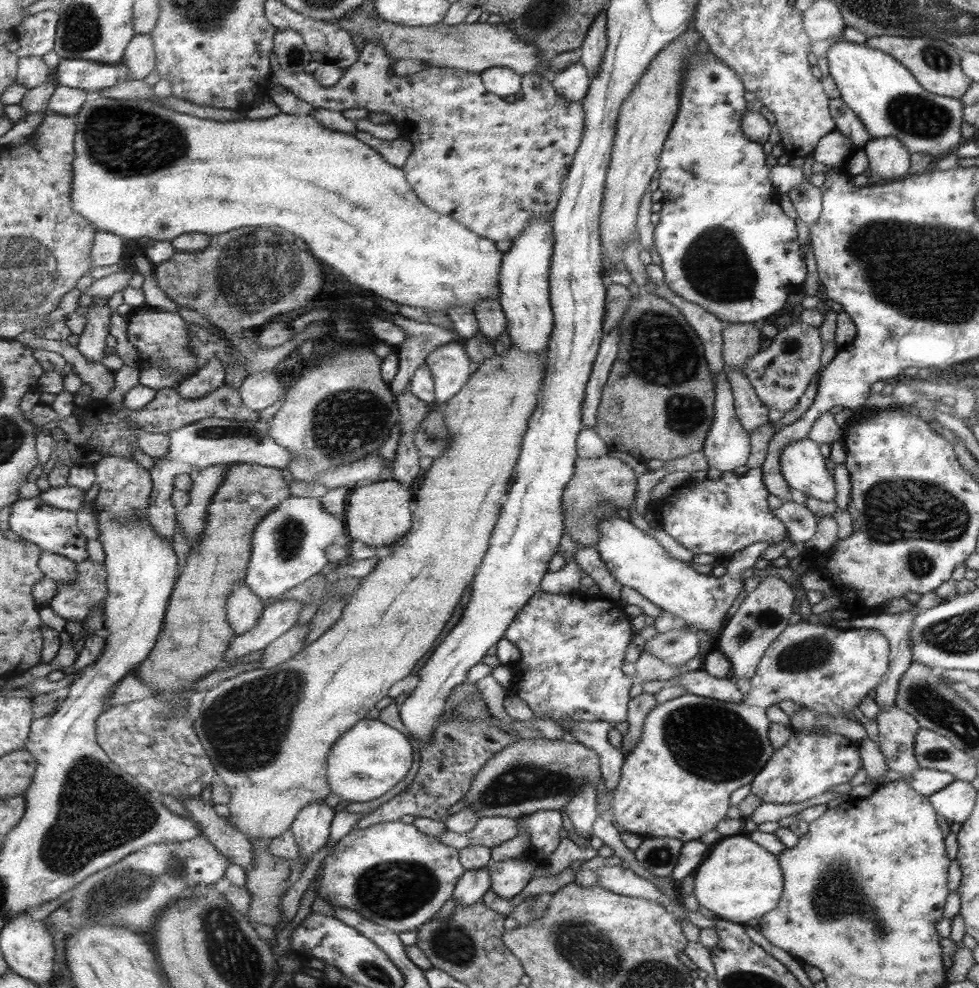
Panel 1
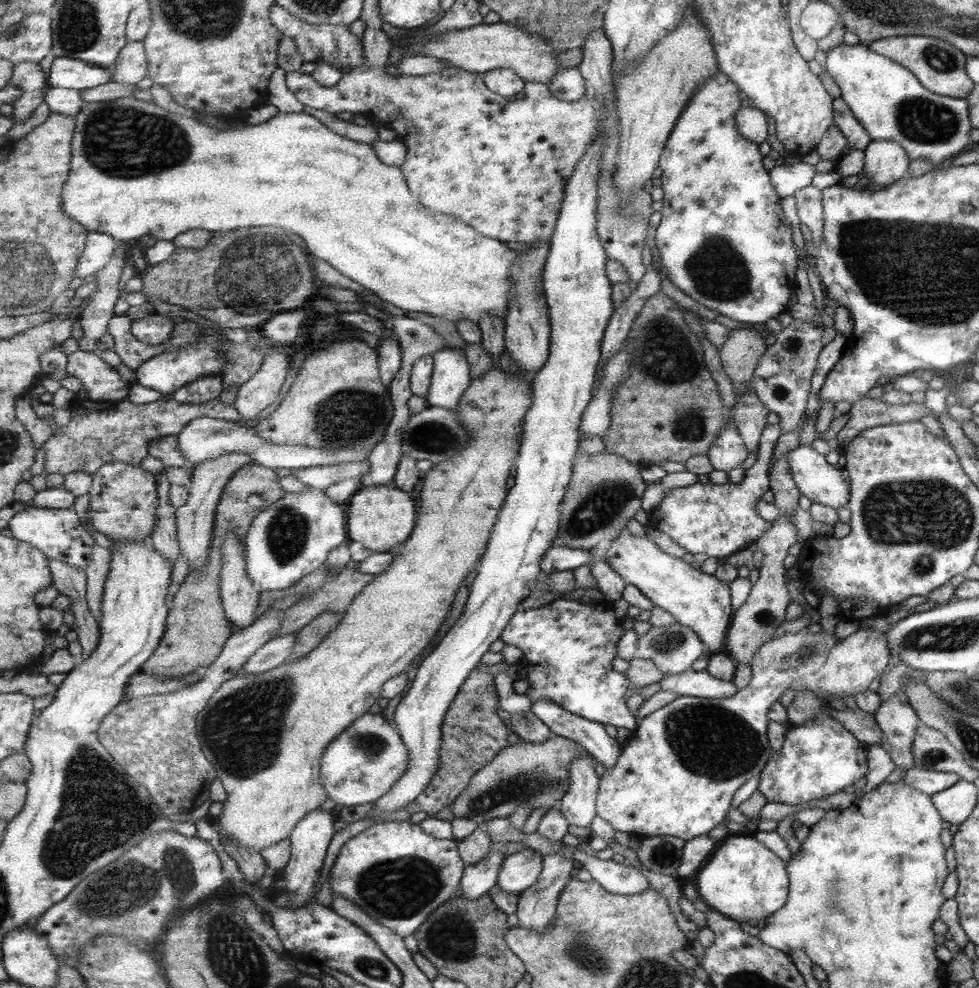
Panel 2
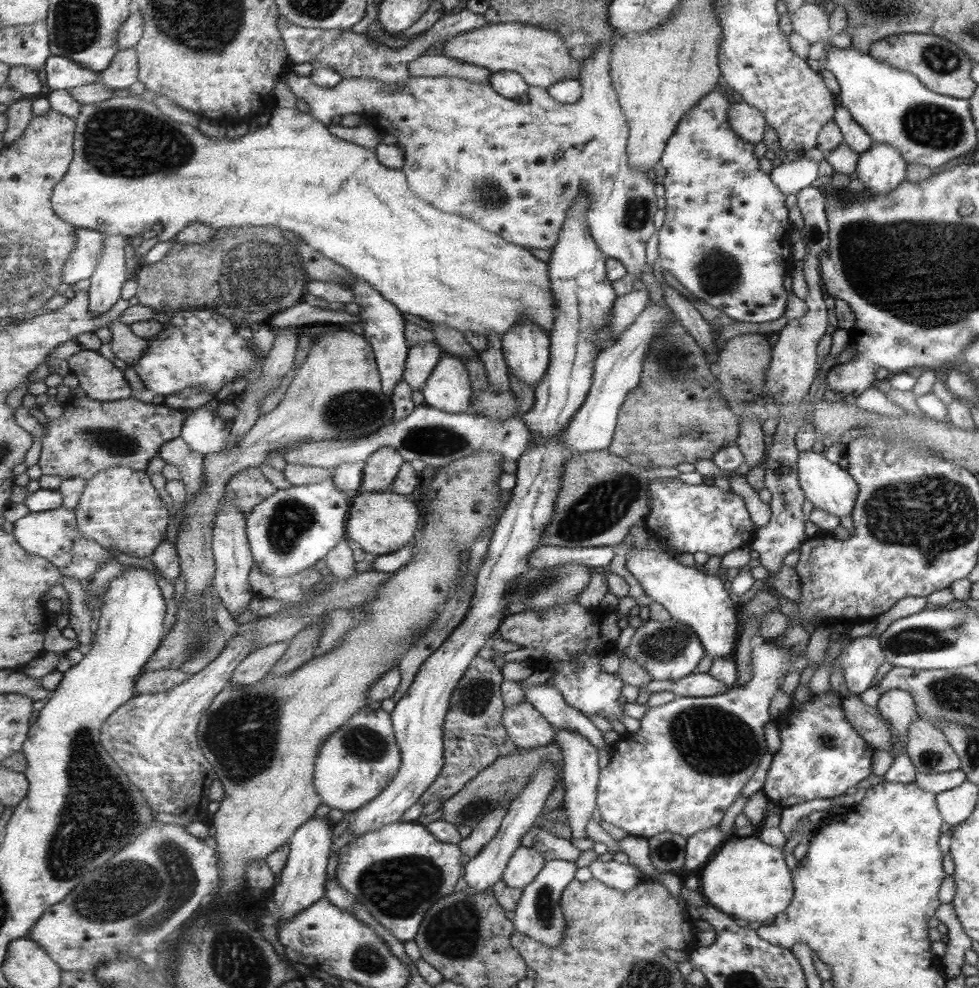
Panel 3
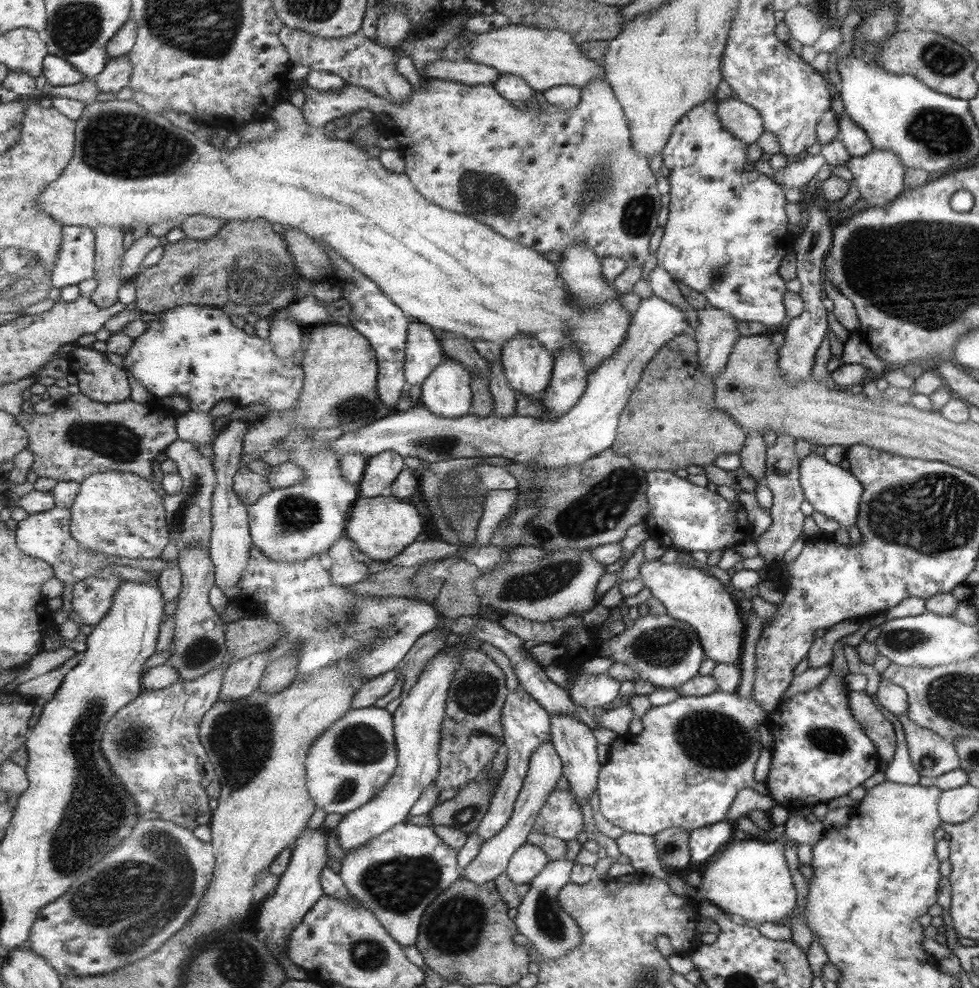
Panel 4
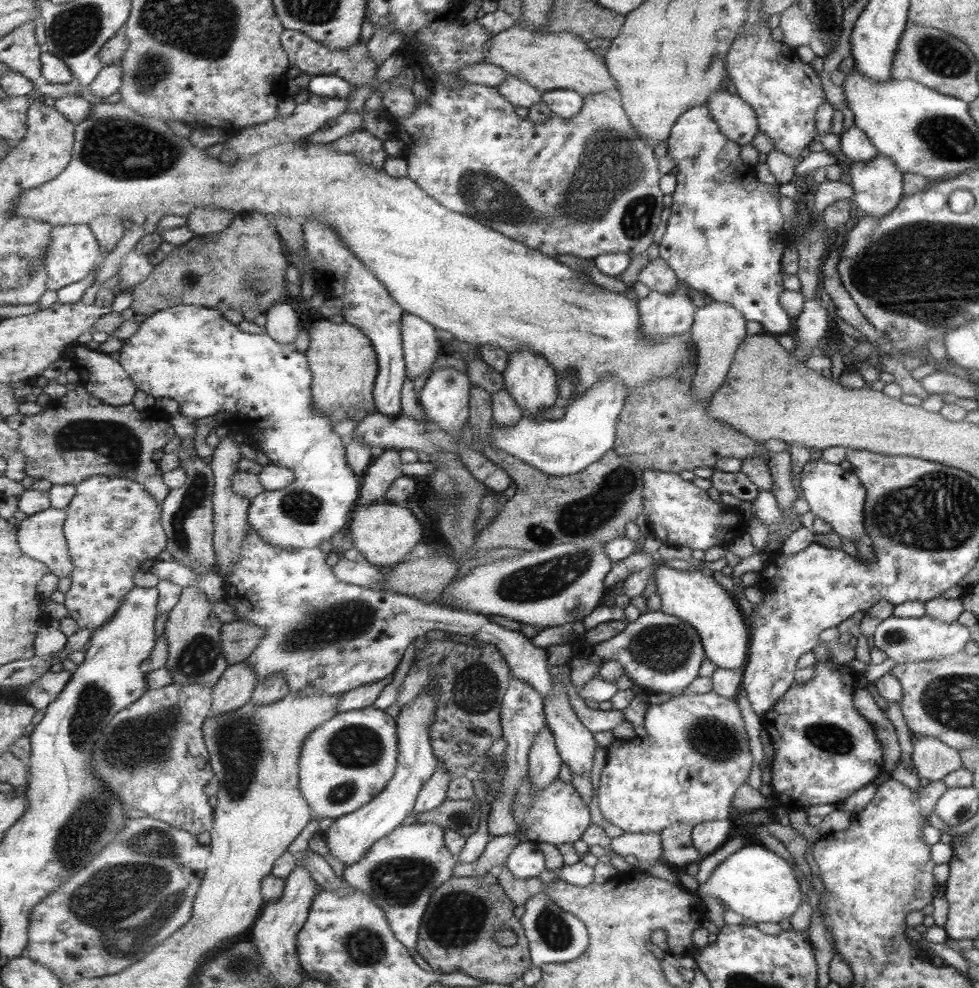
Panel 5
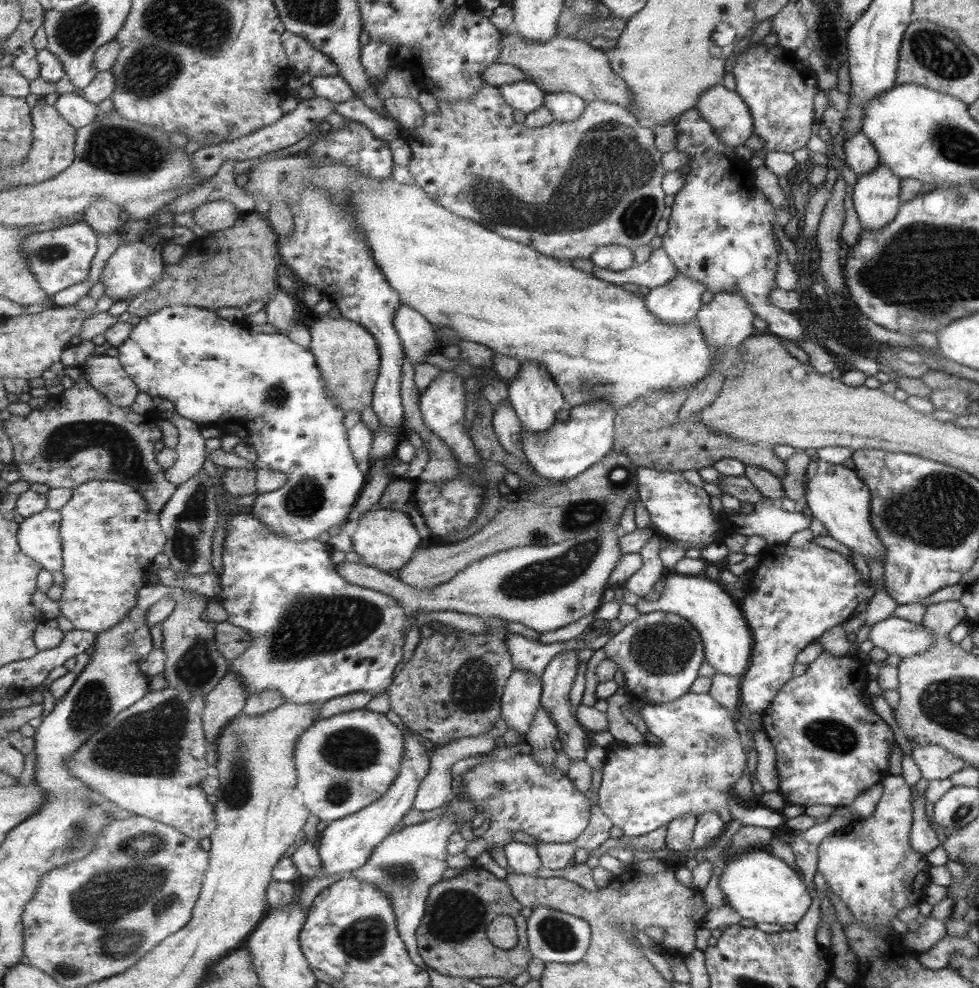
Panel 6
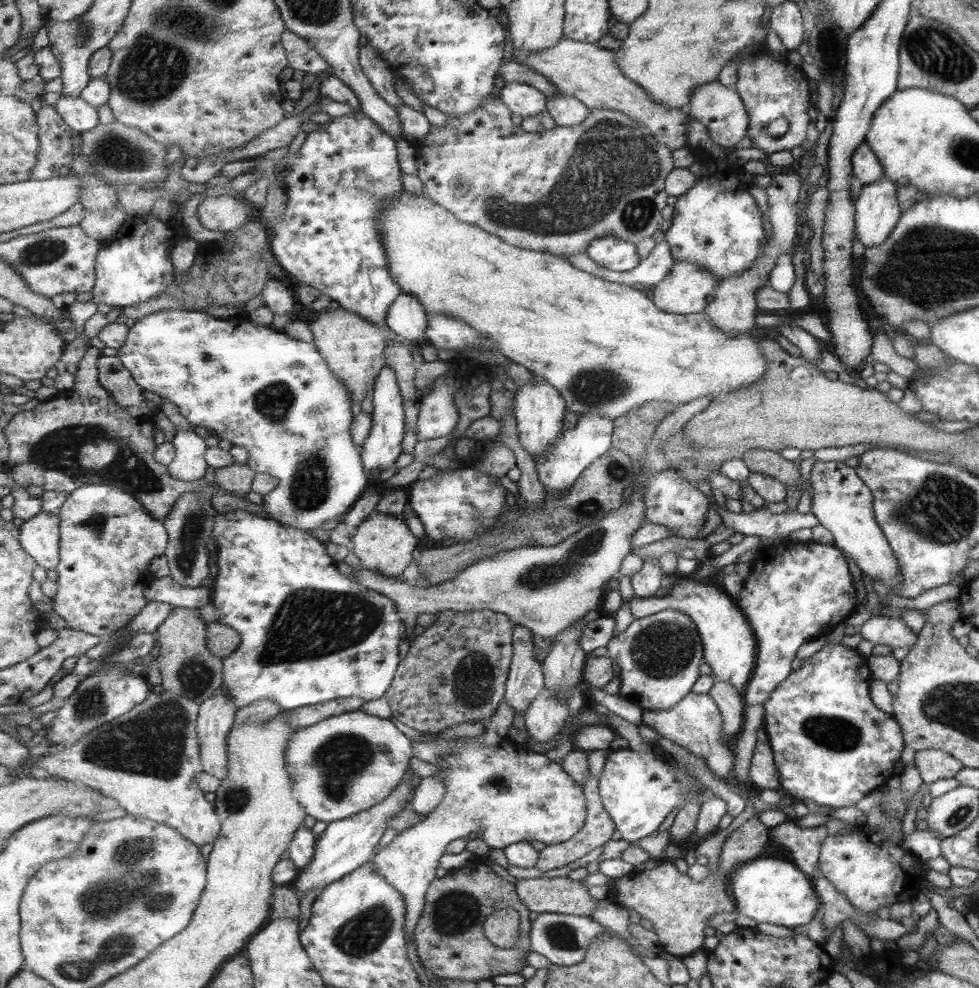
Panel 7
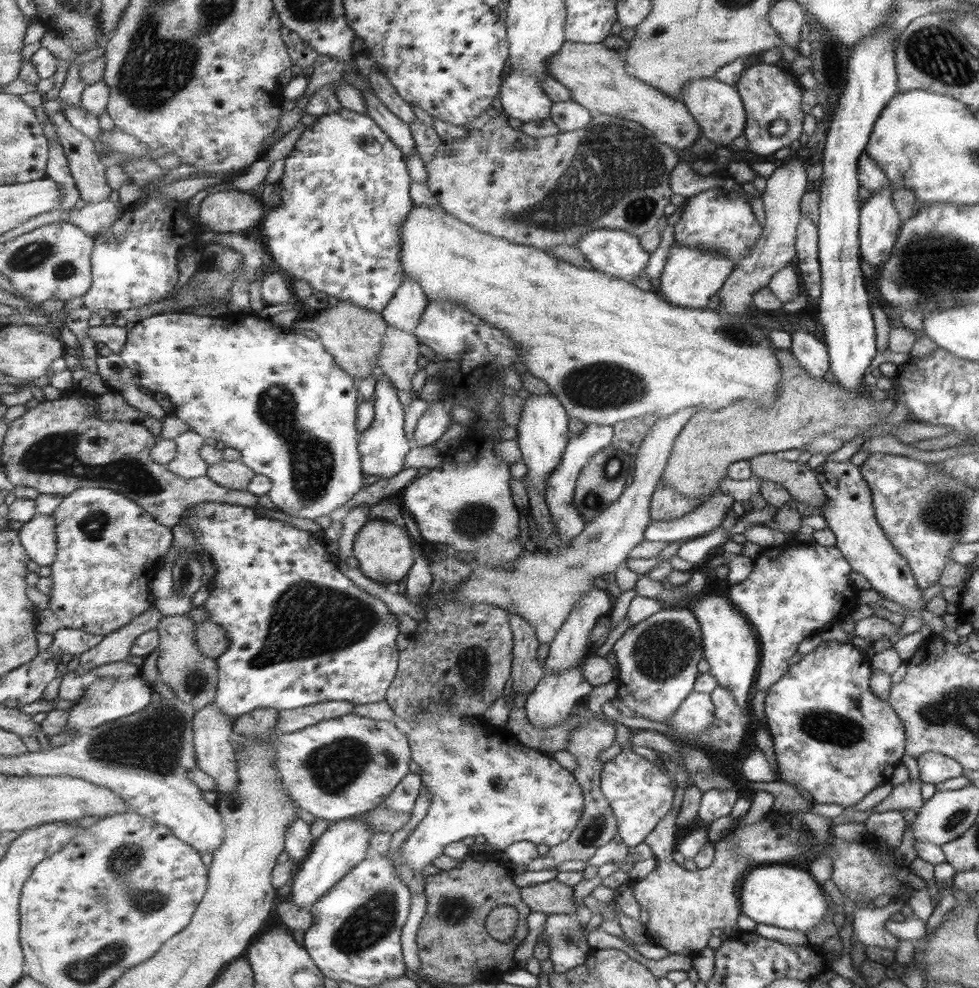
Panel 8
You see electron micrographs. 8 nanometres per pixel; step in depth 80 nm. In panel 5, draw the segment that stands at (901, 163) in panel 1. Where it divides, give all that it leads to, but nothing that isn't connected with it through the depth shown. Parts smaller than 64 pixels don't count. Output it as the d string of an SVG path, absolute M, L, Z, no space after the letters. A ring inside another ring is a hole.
M840 152L834 161L849 166L850 187L853 190L852 201L861 212L861 216L880 217L890 213L902 197L902 174L895 168L894 162L886 156L877 153L867 163L860 163L852 161Z

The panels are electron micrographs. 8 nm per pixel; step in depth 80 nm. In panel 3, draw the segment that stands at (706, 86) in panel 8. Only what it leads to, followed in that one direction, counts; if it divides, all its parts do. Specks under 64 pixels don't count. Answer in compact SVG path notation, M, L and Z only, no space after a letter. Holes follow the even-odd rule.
M734 101L727 114L729 115L730 129L739 135L739 138L750 142L752 145L761 142L766 120L763 120L760 111L747 103Z

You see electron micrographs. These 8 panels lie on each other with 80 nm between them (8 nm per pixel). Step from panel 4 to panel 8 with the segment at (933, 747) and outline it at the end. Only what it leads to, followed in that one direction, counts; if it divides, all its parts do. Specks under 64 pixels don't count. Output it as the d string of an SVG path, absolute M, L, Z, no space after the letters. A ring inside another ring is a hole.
M923 753L916 758L918 766L918 779L927 784L937 783L958 777L963 770L963 766L955 759L939 753Z

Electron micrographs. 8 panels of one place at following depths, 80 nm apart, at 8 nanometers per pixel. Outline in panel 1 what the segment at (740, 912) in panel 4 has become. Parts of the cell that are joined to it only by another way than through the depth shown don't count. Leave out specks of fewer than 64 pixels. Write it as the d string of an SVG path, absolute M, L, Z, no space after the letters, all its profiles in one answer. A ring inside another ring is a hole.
M744 833L723 837L711 846L693 876L693 896L698 905L712 912L717 919L739 925L770 913L782 900L785 885L782 868L775 856Z

